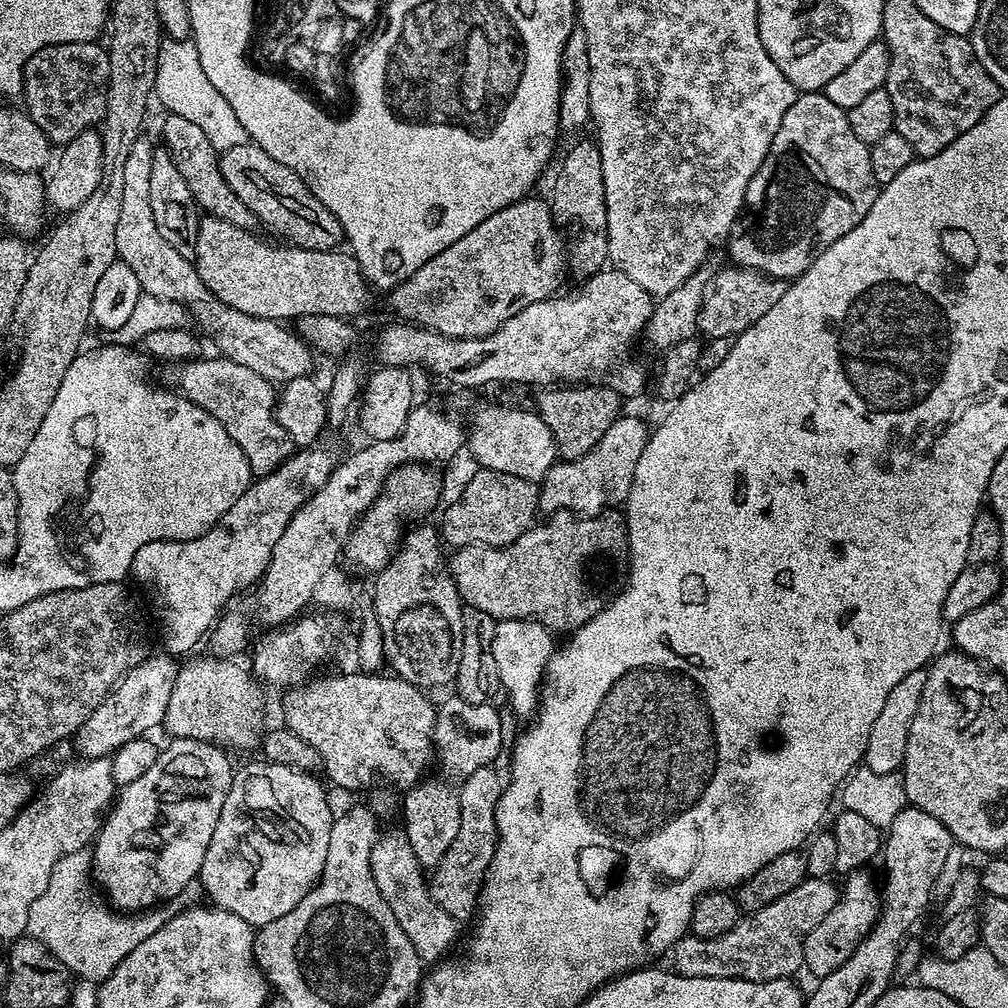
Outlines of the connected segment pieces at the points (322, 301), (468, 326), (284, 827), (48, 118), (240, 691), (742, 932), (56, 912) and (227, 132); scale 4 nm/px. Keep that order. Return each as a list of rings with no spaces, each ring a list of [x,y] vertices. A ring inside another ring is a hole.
[[[207,214],[201,215],[194,253],[198,278],[202,278],[206,290],[210,290],[210,294],[214,294],[222,302],[226,302],[226,306],[242,310],[242,314],[250,314],[254,318],[281,322],[296,322],[302,316],[353,318],[352,316],[358,315],[367,306],[370,285],[351,251],[323,252],[275,243],[263,240],[256,232],[248,232],[245,228],[234,226],[234,222],[226,222],[222,218],[214,218]]]
[[[525,198],[498,210],[470,234],[458,238],[454,246],[446,246],[442,254],[430,258],[410,278],[406,278],[398,287],[387,293],[392,308],[399,319],[411,322],[431,332],[440,332],[454,338],[482,338],[494,334],[514,314],[526,310],[526,306],[543,305],[547,296],[552,296],[560,288],[566,276],[566,240],[559,232],[554,213],[547,203]]]
[[[259,763],[244,764],[241,768],[239,765],[235,769],[232,785],[226,794],[226,802],[222,806],[222,814],[218,814],[218,826],[214,826],[214,838],[210,838],[210,846],[206,850],[206,858],[202,858],[198,877],[198,884],[204,887],[205,894],[212,899],[209,901],[215,907],[226,910],[230,914],[236,914],[238,918],[242,918],[242,922],[252,925],[253,929],[256,930],[266,927],[267,924],[278,918],[282,918],[282,914],[290,914],[290,910],[294,910],[294,906],[298,906],[298,902],[302,902],[302,898],[306,898],[309,890],[320,880],[322,870],[326,866],[326,850],[330,846],[330,830],[334,819],[334,811],[332,812],[331,806],[328,805],[328,796],[324,793],[323,786],[316,781],[315,775],[307,772],[296,772],[294,769],[281,764]]]
[[[87,40],[51,44],[38,50],[24,63],[23,111],[27,112],[49,144],[63,146],[87,128],[99,125],[106,114],[108,77],[96,72],[96,64],[107,65],[108,49],[103,43]]]
[[[249,653],[225,657],[187,659],[177,669],[174,688],[167,703],[163,729],[180,740],[204,740],[218,746],[250,750],[261,745],[267,731],[268,710],[279,711],[281,701],[268,698],[252,670]]]
[[[805,878],[790,894],[782,894],[778,902],[745,915],[734,930],[726,930],[718,938],[686,934],[670,952],[675,971],[690,978],[734,978],[759,984],[795,977],[795,972],[804,968],[804,943],[810,930],[836,905],[838,888],[832,882],[828,878]]]
[[[88,850],[71,852],[63,856],[54,866],[46,890],[38,897],[38,902],[34,902],[34,906],[30,906],[27,935],[42,942],[42,946],[46,946],[50,950],[50,954],[54,954],[54,958],[58,958],[58,962],[62,962],[68,967],[73,977],[89,980],[92,984],[99,986],[104,983],[106,978],[110,978],[110,974],[114,974],[114,970],[134,950],[134,946],[146,942],[146,938],[150,938],[150,934],[162,930],[162,926],[166,926],[172,921],[173,913],[164,911],[168,910],[145,910],[139,914],[121,914],[119,911],[113,910],[102,899],[101,893],[94,883],[93,853]]]
[[[165,39],[160,46],[158,66],[156,67],[155,99],[161,100],[169,109],[171,115],[182,118],[192,118],[193,122],[210,138],[210,146],[214,146],[217,153],[230,150],[230,146],[242,146],[249,143],[246,130],[242,122],[238,122],[238,114],[230,110],[230,102],[210,86],[210,78],[206,78],[202,71],[202,64],[198,62],[198,50],[191,39]]]

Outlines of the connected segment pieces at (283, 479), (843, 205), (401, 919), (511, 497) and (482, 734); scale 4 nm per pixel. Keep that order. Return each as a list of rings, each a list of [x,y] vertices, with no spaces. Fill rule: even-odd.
[[[335,446],[320,447],[301,447],[273,472],[253,479],[242,498],[206,534],[182,542],[146,542],[134,554],[130,576],[140,583],[142,591],[148,592],[167,655],[187,657],[191,648],[211,633],[213,624],[231,605],[228,603],[232,596],[243,588],[251,589],[263,577],[270,554],[274,554],[274,545],[282,538],[282,530],[289,525],[291,516],[327,482],[336,468]]]
[[[823,91],[797,95],[782,118],[782,126],[778,126],[778,134],[774,134],[774,142],[762,166],[754,178],[750,178],[750,186],[746,186],[745,228],[727,241],[731,263],[753,268],[765,276],[773,276],[775,280],[791,282],[816,261],[818,254],[834,246],[842,234],[850,234],[850,230],[866,218],[870,206],[874,206],[877,191],[874,166],[870,166],[870,147],[854,135],[854,130],[850,130],[847,111],[834,106]]]
[[[399,831],[389,836],[381,835],[370,854],[370,866],[374,874],[374,886],[378,886],[378,894],[382,894],[382,902],[390,906],[394,918],[398,918],[398,926],[402,926],[402,934],[410,938],[410,946],[418,954],[425,965],[432,966],[443,961],[449,955],[452,943],[456,940],[458,922],[438,902],[434,902],[426,885],[426,876],[420,873],[421,865],[416,859],[408,837]]]
[[[476,470],[465,482],[460,497],[445,510],[438,531],[443,543],[452,550],[475,544],[501,548],[526,534],[537,523],[539,512],[539,491],[533,481],[514,474]]]
[[[455,694],[449,696],[449,700],[442,701],[436,708],[432,731],[434,760],[438,768],[440,764],[442,775],[467,778],[474,774],[474,770],[487,768],[493,763],[492,759],[504,744],[504,724],[491,703],[475,704]]]

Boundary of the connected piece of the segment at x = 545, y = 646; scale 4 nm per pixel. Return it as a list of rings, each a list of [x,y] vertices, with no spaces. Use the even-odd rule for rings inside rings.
[[[502,620],[496,625],[492,653],[498,665],[503,695],[508,695],[508,704],[516,716],[531,717],[537,711],[544,673],[548,670],[548,659],[554,651],[552,640],[553,633],[537,620]]]

